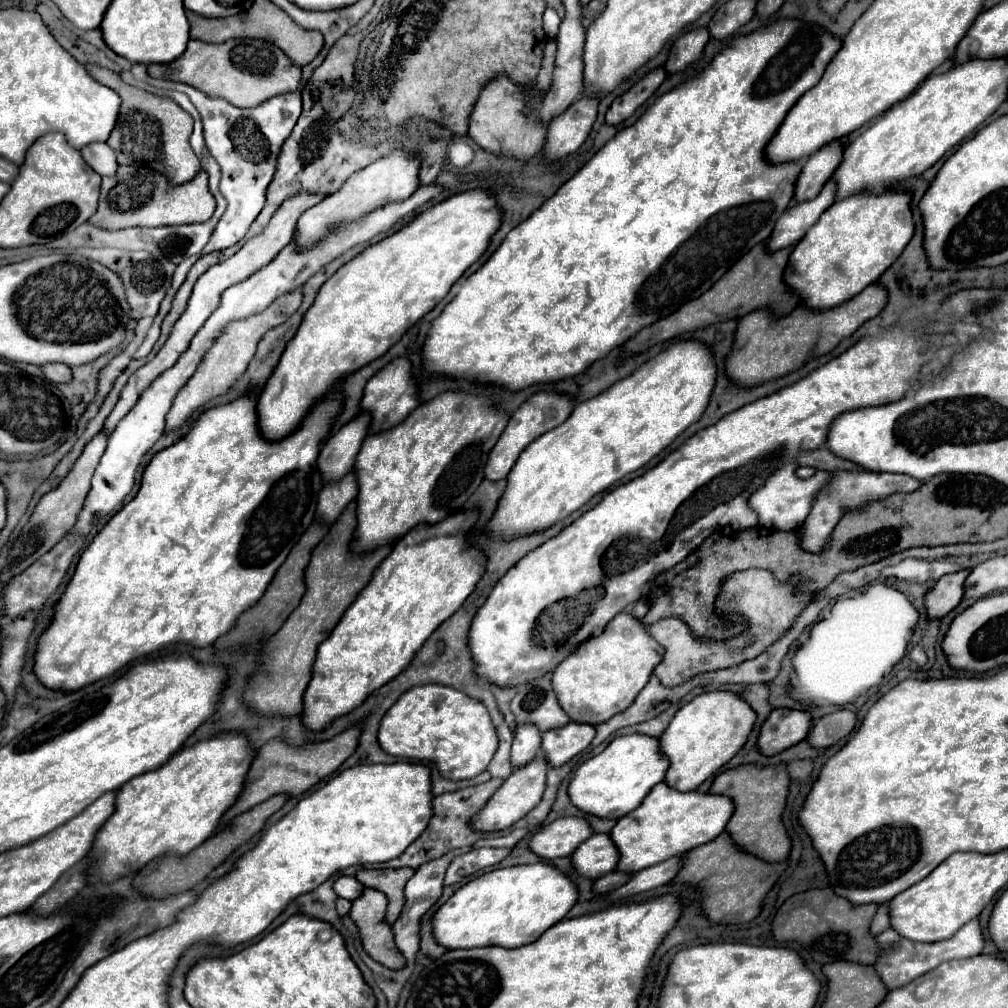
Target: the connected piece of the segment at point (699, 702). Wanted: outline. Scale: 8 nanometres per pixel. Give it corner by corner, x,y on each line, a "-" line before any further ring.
713,690
695,696
675,714
669,728
661,734
661,750
665,750
671,762
665,782
681,792
695,790
745,746
755,720
757,716
753,716
749,704
735,692

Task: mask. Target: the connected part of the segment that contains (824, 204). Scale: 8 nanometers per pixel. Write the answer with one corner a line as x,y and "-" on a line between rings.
829,180
813,200
805,200
785,210
775,224
769,248
779,250
799,242
805,236
805,232
819,220
819,216
835,202
835,192
837,184
835,180

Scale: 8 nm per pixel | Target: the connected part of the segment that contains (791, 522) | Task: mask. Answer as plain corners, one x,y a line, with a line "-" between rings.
793,464
777,468
769,476
769,480
765,480
765,484
761,484
761,488
757,488
757,492
753,492
753,496
749,498
749,506
757,512
758,526
764,526
769,530
783,530
783,532
799,528
809,514
815,492
825,484
825,480
829,480
829,472
819,470
815,476
801,480
795,474

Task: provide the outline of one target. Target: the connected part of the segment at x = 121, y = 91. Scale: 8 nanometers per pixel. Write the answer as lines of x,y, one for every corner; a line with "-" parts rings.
89,64
87,72
99,84
115,90
123,100
119,122
113,130
113,136
107,140
107,144
115,150
119,164
127,164
127,158
131,158
139,166
145,166
155,172
163,172
165,178
175,186
185,184
197,176
201,166
199,166
195,152
189,148
189,132
193,132
193,118
185,110
181,110
169,98
161,98
161,96
149,94
141,88
125,84
119,78
119,74
111,72
107,68

